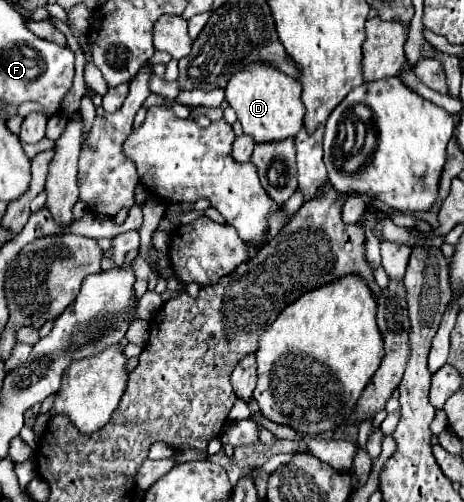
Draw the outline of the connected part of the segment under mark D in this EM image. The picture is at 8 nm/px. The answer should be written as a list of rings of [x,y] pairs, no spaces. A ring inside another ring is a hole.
[[[260,61],[236,73],[226,87],[226,99],[230,107],[236,111],[244,133],[250,135],[256,143],[284,141],[288,137],[294,137],[302,129],[306,111],[304,111],[300,93],[302,93],[302,87],[300,83],[296,83],[296,79]]]

